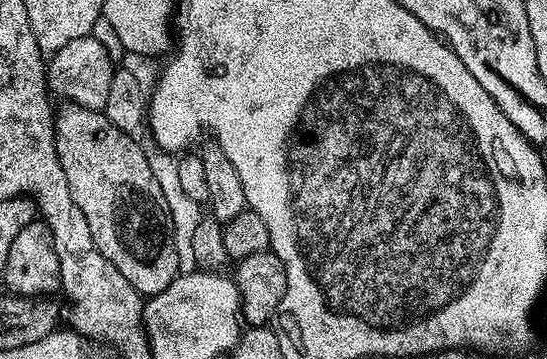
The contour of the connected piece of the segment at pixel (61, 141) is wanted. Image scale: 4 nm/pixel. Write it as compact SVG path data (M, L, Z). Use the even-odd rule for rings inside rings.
M67 104L62 108L64 110L60 109L55 115L55 151L61 164L61 172L65 172L65 180L69 180L69 196L73 196L73 204L81 208L81 216L85 216L86 222L89 223L89 232L93 232L93 244L97 244L101 256L105 256L105 260L109 260L109 264L113 264L113 268L117 268L117 272L121 272L121 276L125 276L125 280L129 280L129 284L133 284L133 288L137 288L139 294L150 296L165 292L165 288L173 284L173 280L179 277L181 271L177 260L177 248L173 244L173 216L169 216L169 203L165 201L161 192L161 184L157 184L157 176L153 176L153 168L149 168L146 149L142 145L139 147L132 135L121 132L117 124L113 124L106 114L98 110L74 104Z

